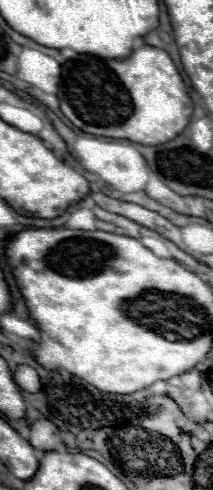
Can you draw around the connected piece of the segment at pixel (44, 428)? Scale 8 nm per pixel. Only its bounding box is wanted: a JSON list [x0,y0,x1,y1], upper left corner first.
[29,420,61,452]

